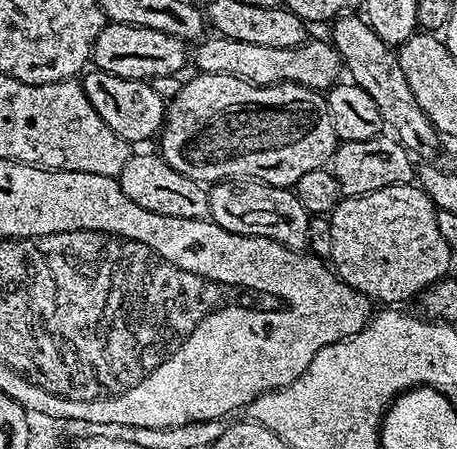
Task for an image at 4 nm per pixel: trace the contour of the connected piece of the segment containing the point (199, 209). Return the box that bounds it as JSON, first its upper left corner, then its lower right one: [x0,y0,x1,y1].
[116,154,210,219]

